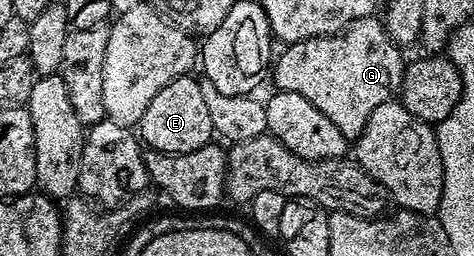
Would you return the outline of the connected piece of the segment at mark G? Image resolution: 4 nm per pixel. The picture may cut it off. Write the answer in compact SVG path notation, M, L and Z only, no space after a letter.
M381 18L355 19L345 31L337 35L321 35L296 41L283 46L281 50L272 63L273 86L280 91L308 97L308 101L312 101L312 105L316 105L316 109L320 109L320 113L332 121L332 125L339 127L347 141L357 141L360 133L364 133L364 125L368 125L368 117L372 117L380 105L391 102L401 92L407 60L402 59L403 48L390 40L386 24Z

